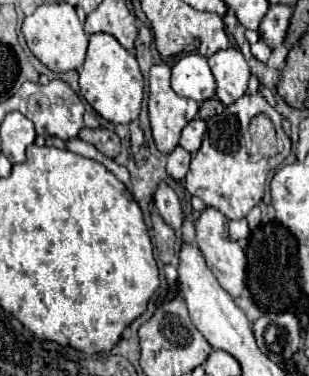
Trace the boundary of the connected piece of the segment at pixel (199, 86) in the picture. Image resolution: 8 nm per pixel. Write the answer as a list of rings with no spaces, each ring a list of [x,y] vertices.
[[[191,53],[181,57],[173,65],[171,87],[177,95],[203,103],[215,97],[215,79],[211,75],[209,63],[199,53]]]

